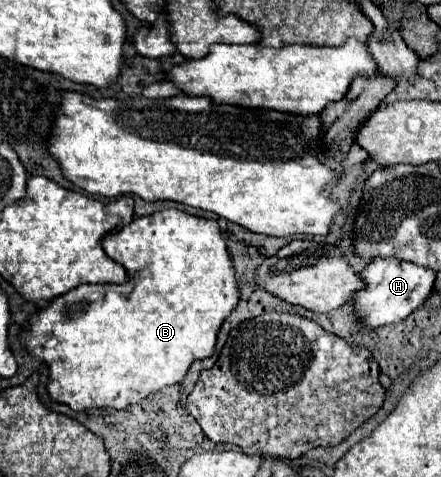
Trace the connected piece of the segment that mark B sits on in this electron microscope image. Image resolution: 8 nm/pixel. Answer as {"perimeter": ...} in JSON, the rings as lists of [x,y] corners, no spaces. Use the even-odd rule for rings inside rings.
{"perimeter":[[[166,208],[112,232],[102,242],[104,252],[128,270],[128,284],[90,288],[88,292],[68,292],[48,308],[42,308],[28,322],[24,346],[32,356],[50,366],[50,398],[68,404],[72,410],[116,408],[122,410],[166,386],[178,384],[194,360],[212,356],[216,334],[228,314],[240,302],[240,286],[232,270],[216,220],[192,216]]]}

